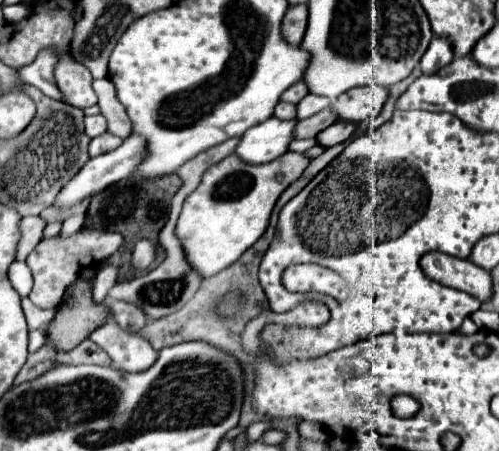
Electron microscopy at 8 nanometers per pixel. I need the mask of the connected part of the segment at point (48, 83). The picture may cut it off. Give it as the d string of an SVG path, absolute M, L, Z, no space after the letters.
M47 48L40 53L45 53L45 59L37 58L30 65L18 69L18 75L20 75L22 81L42 89L44 95L48 95L56 101L64 101L64 97L62 97L62 93L60 93L60 89L56 87L56 81L54 81L54 67L60 61L58 51L54 48Z

